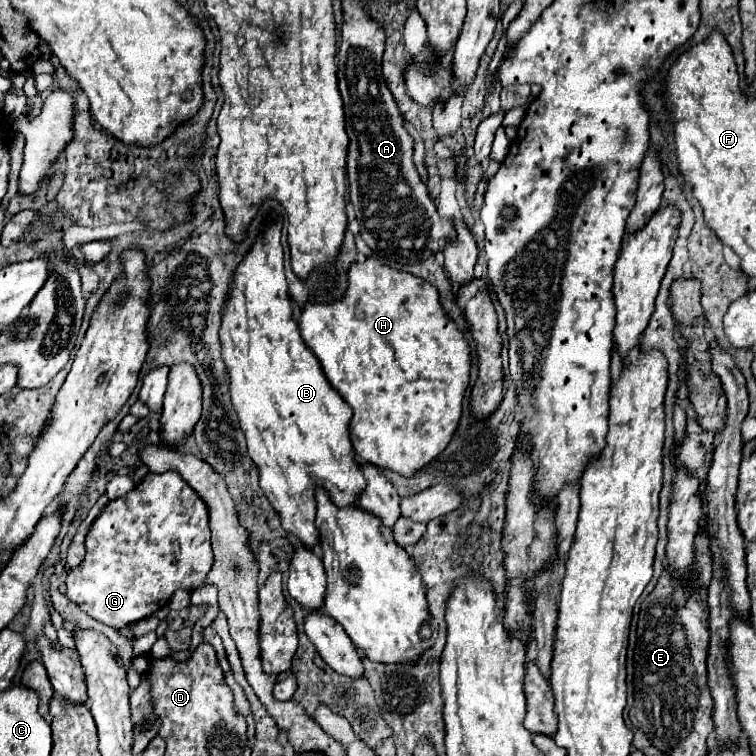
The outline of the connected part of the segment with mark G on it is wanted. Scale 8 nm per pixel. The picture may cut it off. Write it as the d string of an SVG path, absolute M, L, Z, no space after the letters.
M178 472L148 474L140 486L104 506L102 514L86 534L86 558L76 568L68 570L66 596L90 618L120 630L164 608L178 588L196 590L204 586L212 562L210 528L202 500L194 496L194 490L178 476Z

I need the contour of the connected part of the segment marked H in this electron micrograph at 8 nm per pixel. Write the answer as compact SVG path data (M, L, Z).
M376 258L352 264L346 296L334 304L306 304L300 314L300 334L318 358L330 386L350 404L354 418L350 438L362 462L412 478L450 444L470 382L470 344L448 318L438 290L408 272L384 266Z

